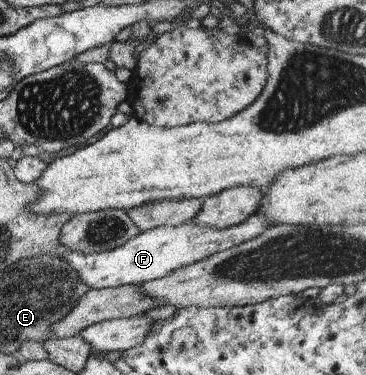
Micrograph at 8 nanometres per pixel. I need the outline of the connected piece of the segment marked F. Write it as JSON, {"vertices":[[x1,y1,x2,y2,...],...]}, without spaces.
{"vertices":[[253,213,243,222,227,227,213,228,198,225,193,221,177,226,161,225,154,229,141,231,123,246,110,251,93,254,83,254,61,248,58,255,65,259,78,272,81,280,91,289,115,288,123,285,142,285,147,281,154,281,167,276,170,272,177,271,208,256,237,246,242,242,262,235,272,222,263,213]]}

